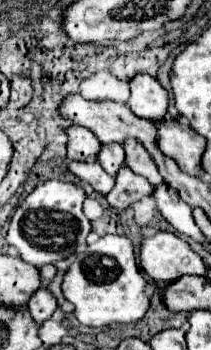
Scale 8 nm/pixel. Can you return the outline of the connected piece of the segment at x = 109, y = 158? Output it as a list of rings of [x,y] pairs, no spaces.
[[[112,142],[112,144],[102,144],[96,160],[98,160],[98,164],[100,164],[110,176],[116,176],[116,170],[124,164],[124,150],[122,150],[122,146],[116,144],[116,142]]]

